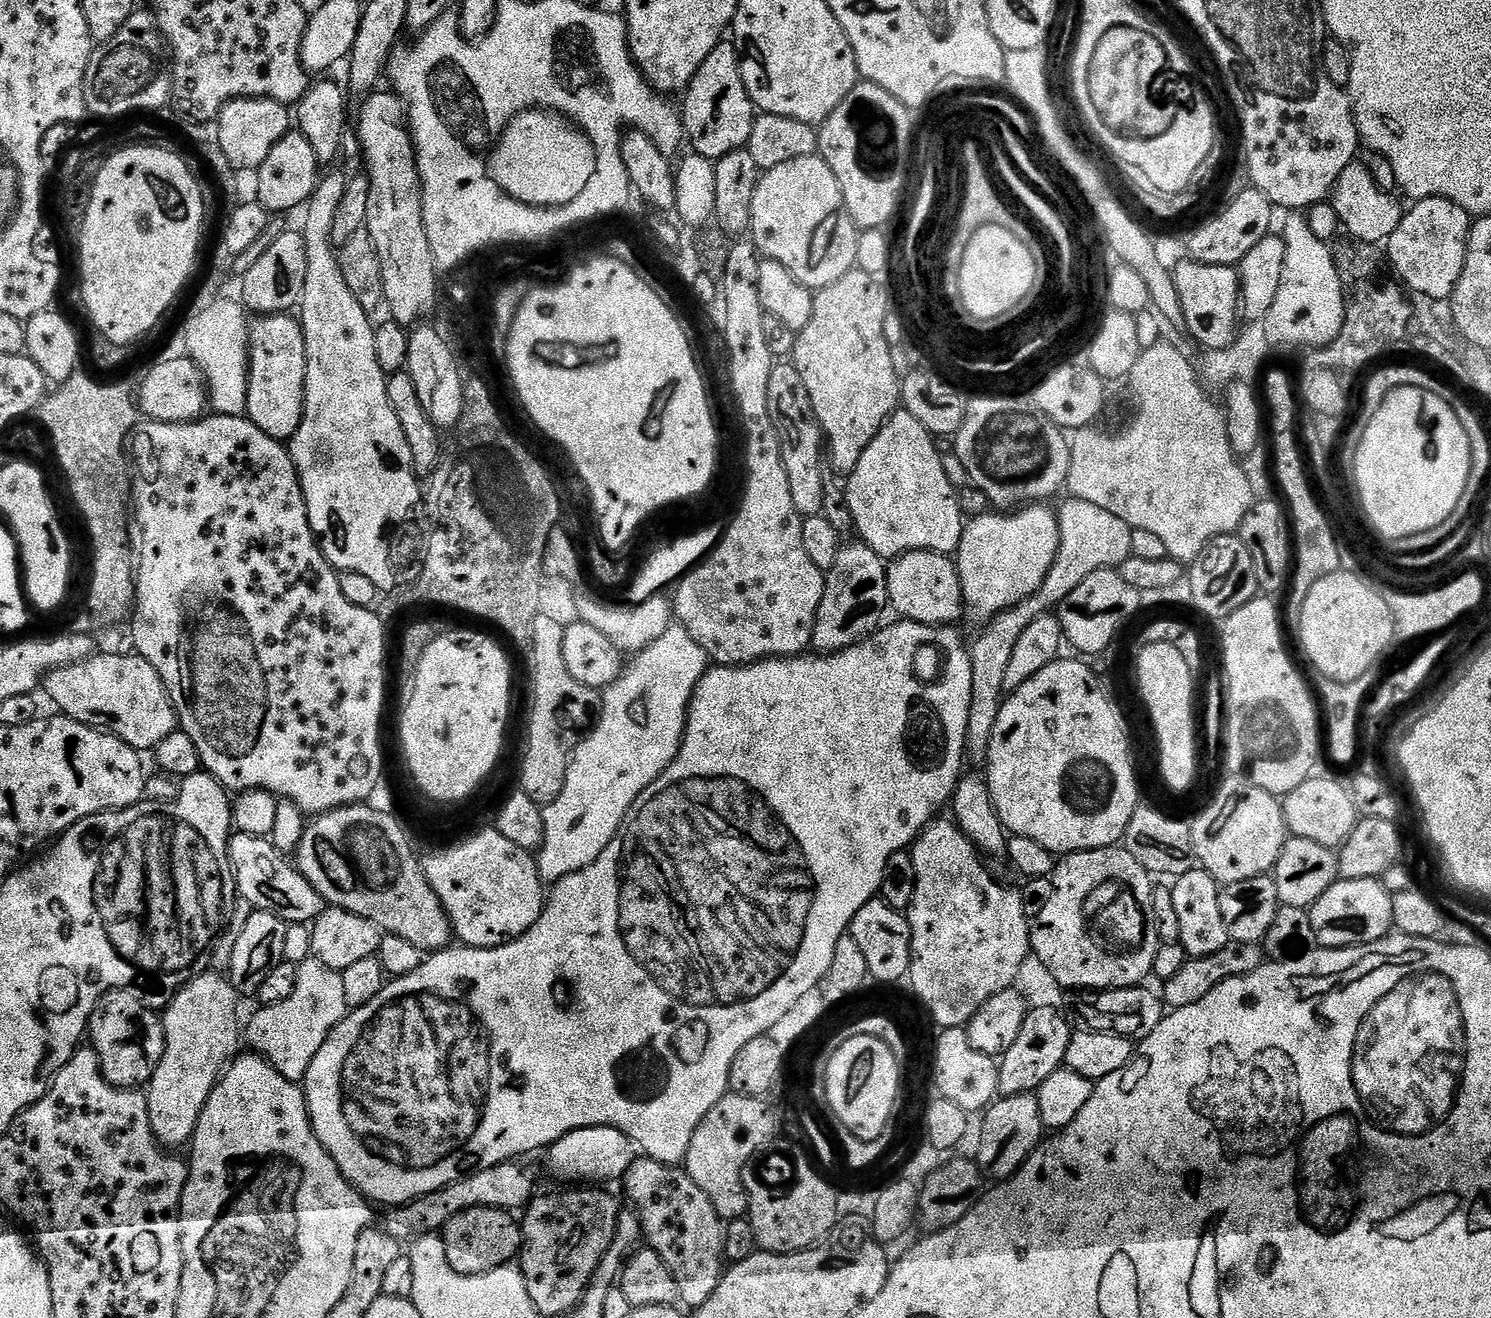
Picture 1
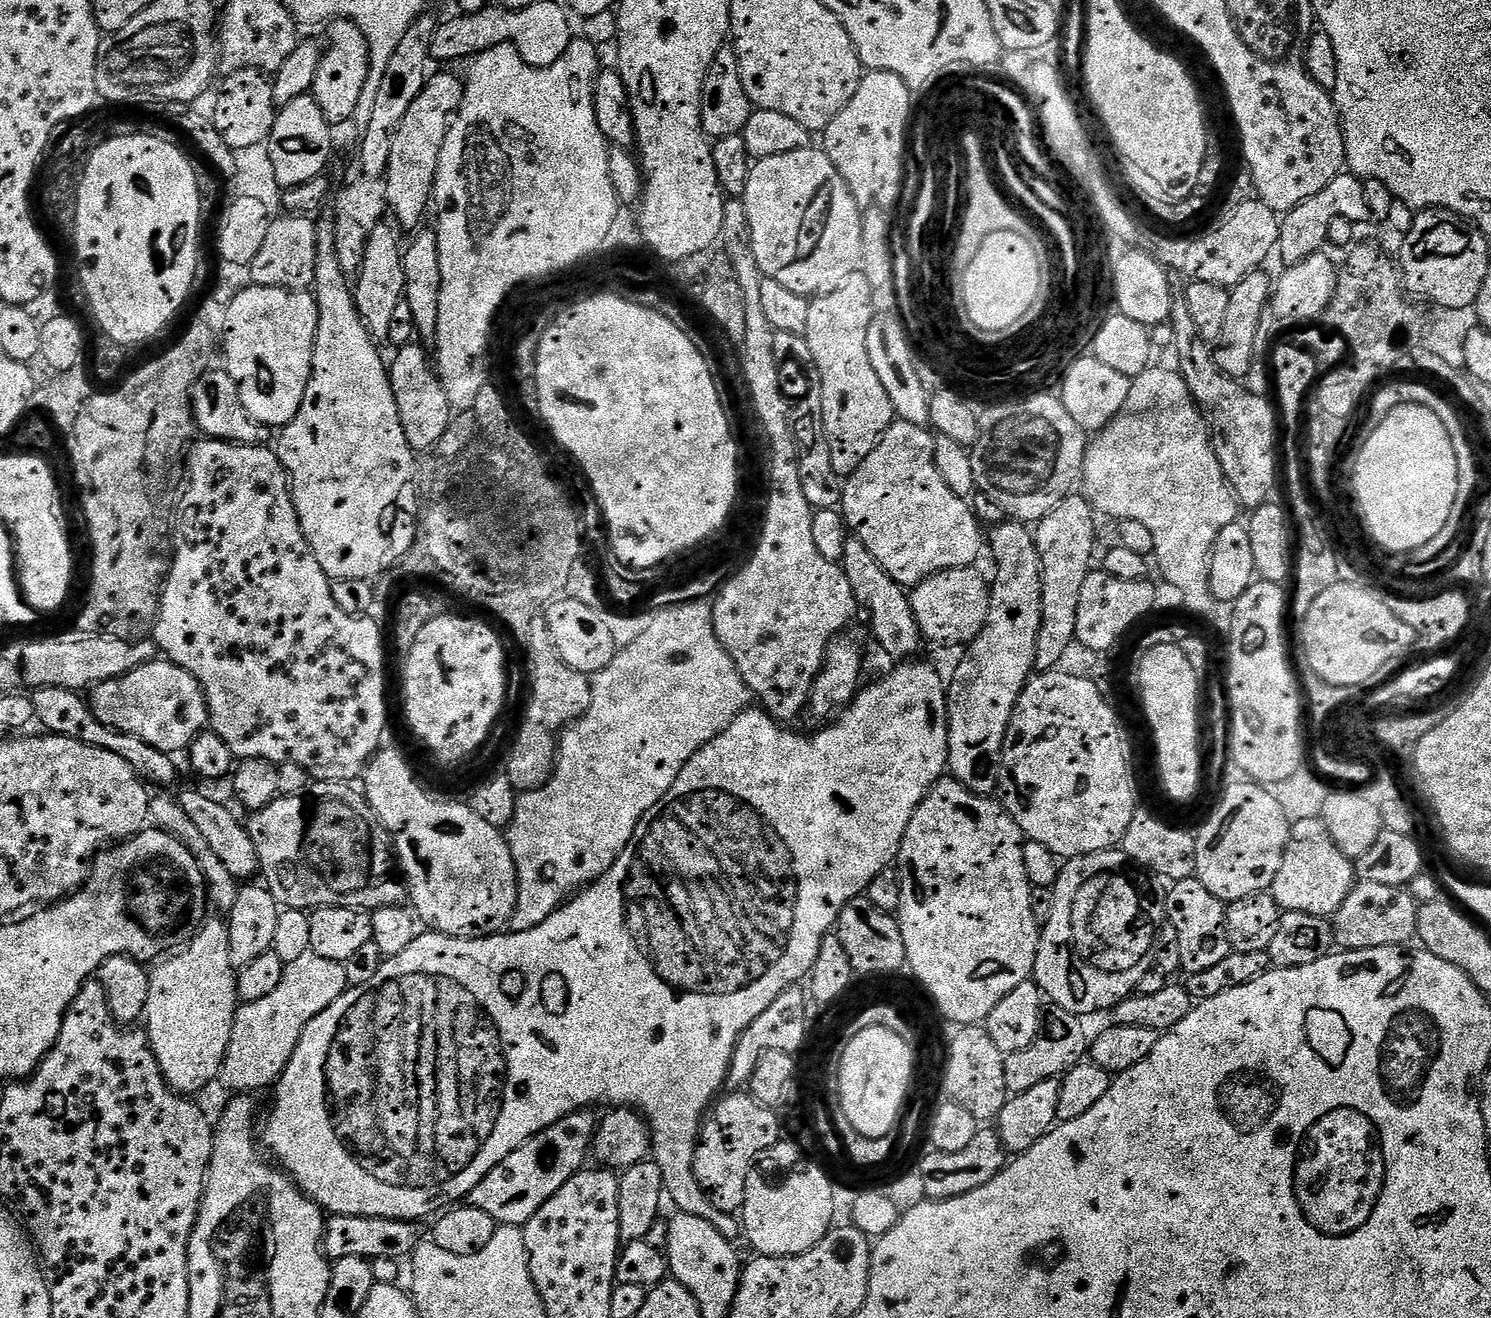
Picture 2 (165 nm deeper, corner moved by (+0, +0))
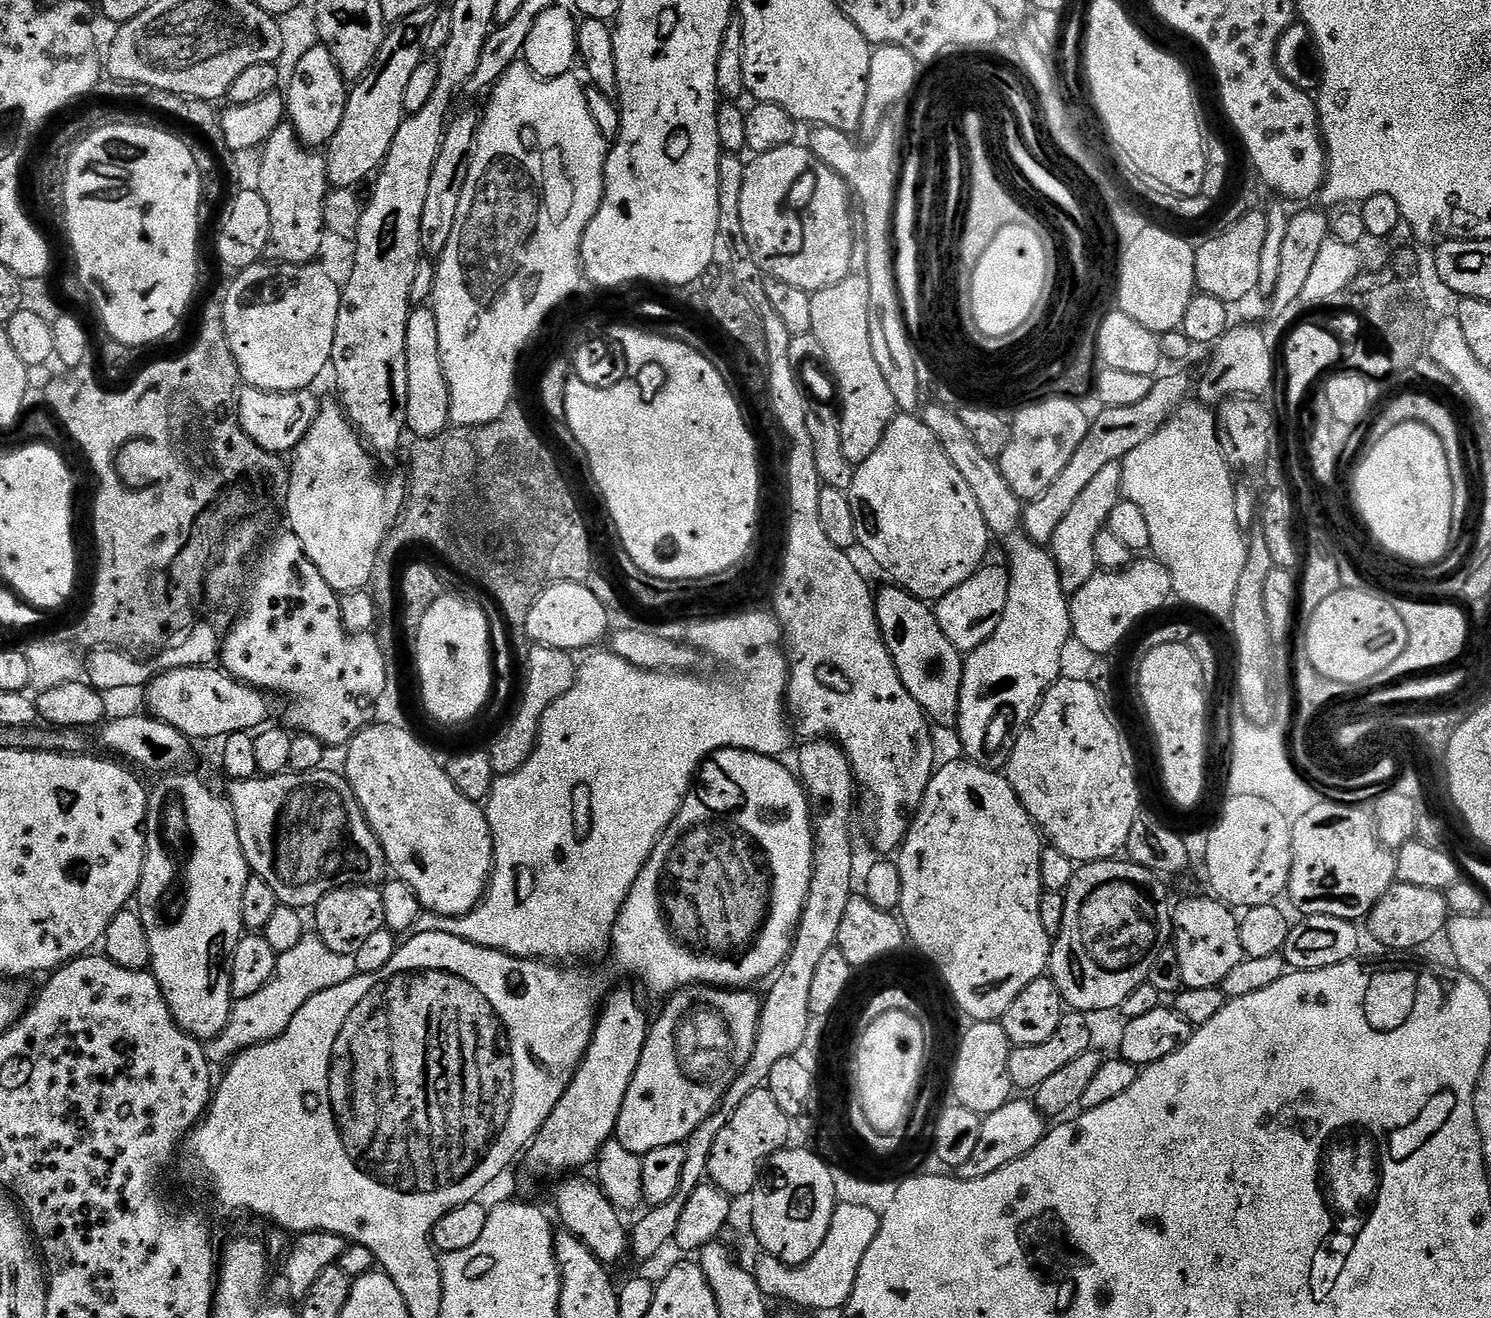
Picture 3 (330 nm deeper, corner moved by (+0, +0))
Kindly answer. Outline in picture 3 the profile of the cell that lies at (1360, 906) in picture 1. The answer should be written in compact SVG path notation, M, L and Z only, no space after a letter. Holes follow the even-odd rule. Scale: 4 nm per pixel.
M1397 882L1380 895L1372 913L1366 918L1366 925L1382 947L1404 952L1407 948L1430 943L1439 932L1441 935L1447 929L1449 919L1448 898L1443 891Z

